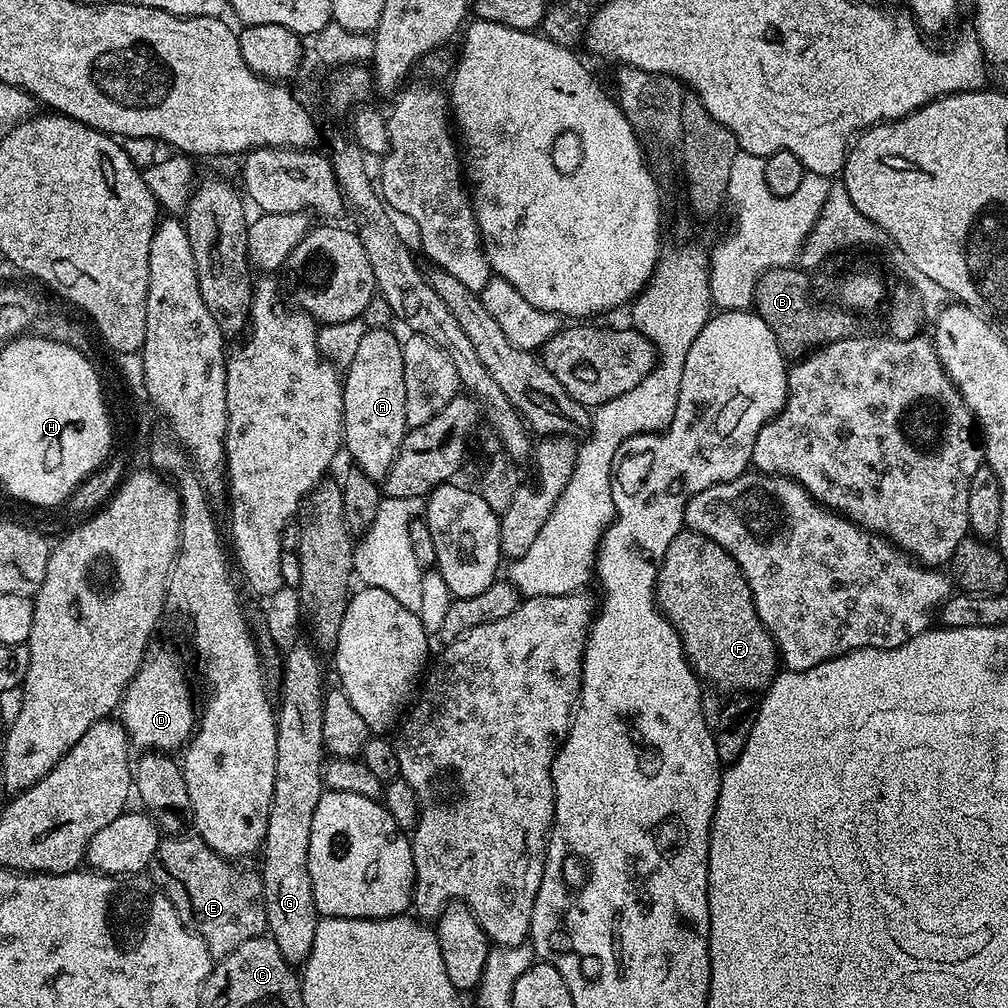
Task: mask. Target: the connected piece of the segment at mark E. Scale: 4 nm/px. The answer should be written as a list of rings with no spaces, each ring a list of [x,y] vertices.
[[[182,835],[161,839],[150,865],[152,883],[170,898],[178,918],[204,939],[214,958],[238,950],[250,938],[265,935],[268,923],[259,871],[255,867],[239,868],[239,863],[210,850],[201,836]]]

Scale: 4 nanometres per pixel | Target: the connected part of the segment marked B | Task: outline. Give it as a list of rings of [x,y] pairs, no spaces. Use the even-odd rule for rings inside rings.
[[[788,265],[764,272],[755,286],[753,309],[773,331],[780,351],[792,360],[803,357],[810,349],[823,347],[830,340],[843,340],[857,331],[857,317],[851,311],[835,303],[820,305],[812,300],[810,277],[802,268]]]

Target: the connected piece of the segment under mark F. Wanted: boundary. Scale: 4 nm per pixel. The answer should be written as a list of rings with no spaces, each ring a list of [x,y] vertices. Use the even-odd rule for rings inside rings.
[[[691,530],[677,534],[656,579],[656,605],[684,643],[692,671],[719,693],[756,694],[777,676],[776,644],[754,610],[752,591],[738,562],[718,542]]]

